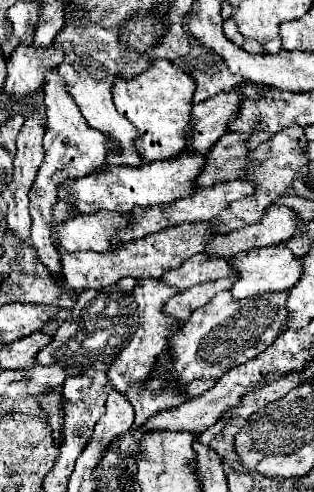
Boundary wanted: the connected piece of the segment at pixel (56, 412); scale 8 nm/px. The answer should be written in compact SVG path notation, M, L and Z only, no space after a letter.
M44 393L40 395L40 407L48 413L48 421L54 429L56 445L62 443L62 423L64 423L64 399L60 393Z

